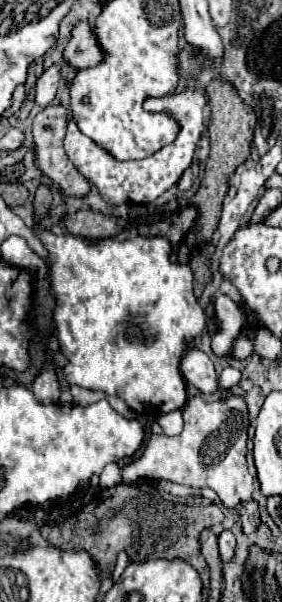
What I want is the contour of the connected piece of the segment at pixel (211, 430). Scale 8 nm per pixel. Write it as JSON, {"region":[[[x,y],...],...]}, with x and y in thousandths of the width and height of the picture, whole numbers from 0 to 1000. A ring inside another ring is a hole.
{"region":[[[809,656],[759,669],[681,659],[645,676],[652,716],[624,726],[532,726],[504,759],[433,779],[433,802],[468,806],[489,796],[582,796],[660,809],[745,809],[773,819],[801,846],[879,836],[901,819],[901,792],[872,772],[879,726],[879,673],[851,656]]]}

